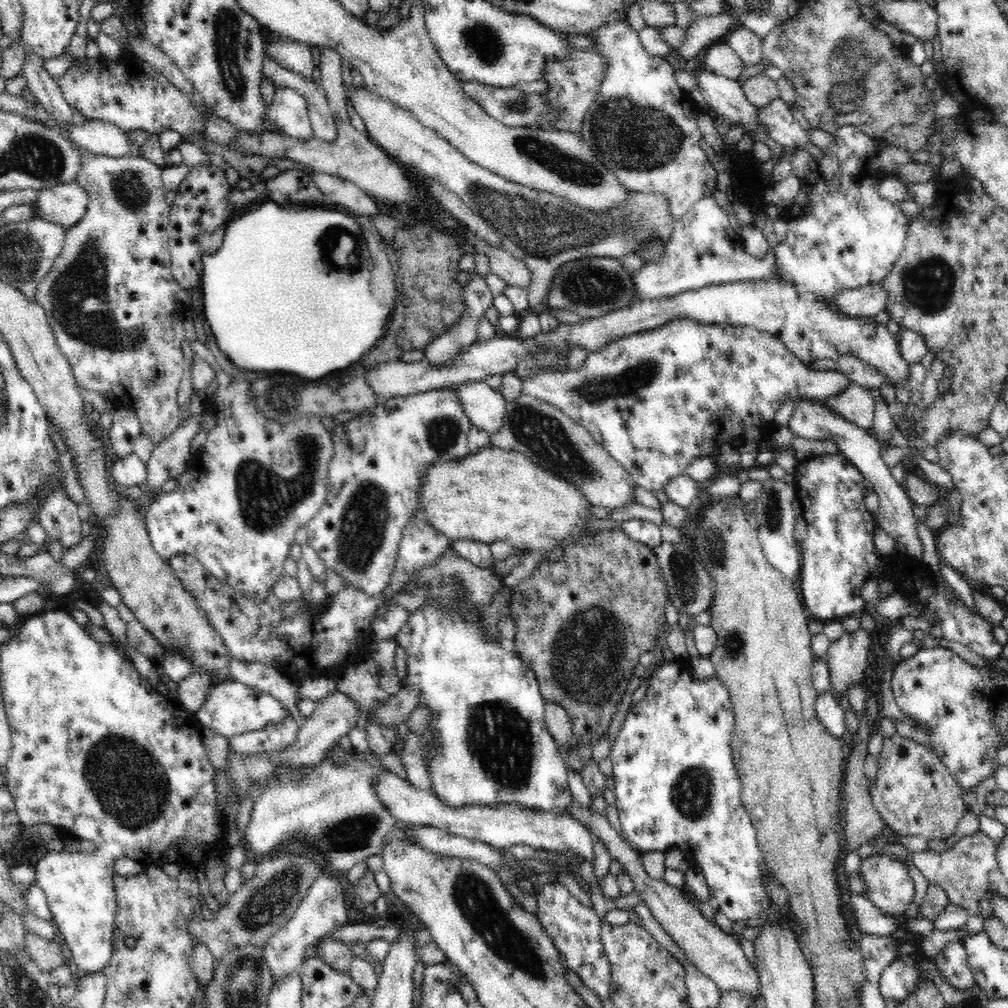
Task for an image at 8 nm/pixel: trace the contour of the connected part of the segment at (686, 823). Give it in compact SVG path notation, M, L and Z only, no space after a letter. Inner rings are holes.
M675 659L664 663L659 668L656 676L651 678L644 698L630 706L623 724L622 730L620 730L618 737L610 748L609 758L612 762L612 776L616 785L616 788L614 788L614 792L616 792L615 806L617 807L619 821L625 838L640 854L650 852L650 850L664 852L673 847L678 847L686 854L692 854L694 866L700 868L702 874L705 876L709 894L717 900L718 909L726 914L733 923L742 923L744 927L753 925L753 921L759 911L759 904L757 904L756 900L763 895L763 888L761 888L759 878L757 878L763 856L757 845L754 825L741 799L740 780L737 780L736 769L733 768L732 747L729 742L733 738L735 718L728 690L726 690L724 684L721 684L720 680L717 680L716 675L710 678L703 678L700 681L700 679L692 676L692 671L690 671L684 660Z

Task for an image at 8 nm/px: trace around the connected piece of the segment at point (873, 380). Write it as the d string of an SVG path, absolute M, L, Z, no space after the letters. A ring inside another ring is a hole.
M840 354L838 360L836 360L837 368L844 371L850 382L870 388L880 388L884 384L890 384L888 377L884 377L880 374L878 369L874 369L868 362L864 362L859 358L856 358L852 354Z

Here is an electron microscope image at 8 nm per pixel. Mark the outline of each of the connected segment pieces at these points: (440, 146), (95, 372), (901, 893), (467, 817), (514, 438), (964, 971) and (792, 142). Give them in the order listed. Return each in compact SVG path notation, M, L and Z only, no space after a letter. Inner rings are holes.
M345 83L343 85L348 103L362 117L366 133L374 137L376 145L398 163L408 163L410 167L437 180L451 193L459 196L470 210L492 225L504 250L524 261L529 276L532 277L527 288L529 310L538 315L545 311L542 302L557 268L566 262L583 257L617 259L631 253L637 254L654 240L670 241L676 230L678 217L674 217L670 209L670 197L666 194L629 191L627 204L622 203L619 208L612 208L610 205L600 211L586 209L564 195L510 182L470 162L435 130L420 125L408 110L393 105L366 87L354 87L350 90Z
M79 147L79 150L82 151L83 166L82 172L78 174L75 181L80 186L86 187L88 193L90 193L90 204L87 206L86 214L74 226L66 228L64 250L55 259L52 268L46 273L43 280L40 281L35 300L45 310L49 325L55 334L57 345L67 355L77 383L85 389L92 390L92 392L103 394L110 403L113 402L113 408L130 408L130 410L134 411L136 418L139 419L142 432L145 436L148 436L149 440L152 440L154 446L158 447L180 425L177 392L179 391L182 376L184 376L184 368L186 368L182 342L187 340L184 325L182 325L183 308L178 296L176 296L178 283L174 282L171 273L169 236L167 233L168 226L170 226L169 214L171 206L164 199L167 190L164 188L161 177L163 169L158 163L150 162L146 158L97 156L82 147Z
M876 852L860 864L859 874L863 878L867 898L884 914L904 914L910 906L916 886L906 864L888 854Z
M382 770L378 776L379 801L391 809L391 814L398 817L400 824L430 825L446 829L448 834L462 836L468 839L480 840L495 847L506 847L513 844L524 844L537 849L572 850L584 860L592 862L596 842L591 834L585 830L570 814L555 814L549 810L528 810L525 806L512 806L505 802L494 806L460 806L452 808L443 802L435 793L420 790L412 785L408 779L400 778L398 774Z
M522 394L507 402L502 426L496 434L489 434L489 444L520 452L544 471L578 489L582 498L594 506L613 511L634 504L634 490L638 485L627 470L594 440L586 428L548 402Z
M962 941L948 942L931 961L936 964L940 976L946 979L951 987L967 989L977 986Z
M781 97L770 105L764 106L759 114L763 124L768 127L769 137L788 151L794 151L797 148L804 150L804 146L811 143L808 132L794 120L789 106Z

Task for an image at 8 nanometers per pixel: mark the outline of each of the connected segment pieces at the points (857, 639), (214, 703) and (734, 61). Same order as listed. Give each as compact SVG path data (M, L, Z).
M866 622L857 630L846 631L838 640L830 643L824 659L828 663L831 691L836 696L847 696L854 684L864 684L870 635L874 631L874 625Z
M232 681L231 685L208 689L204 702L197 710L195 717L203 727L215 730L226 739L246 732L263 730L267 725L278 724L284 718L291 716L290 710L280 700L238 681Z
M727 43L710 46L704 58L704 64L709 72L732 80L742 76L745 67L744 61Z

